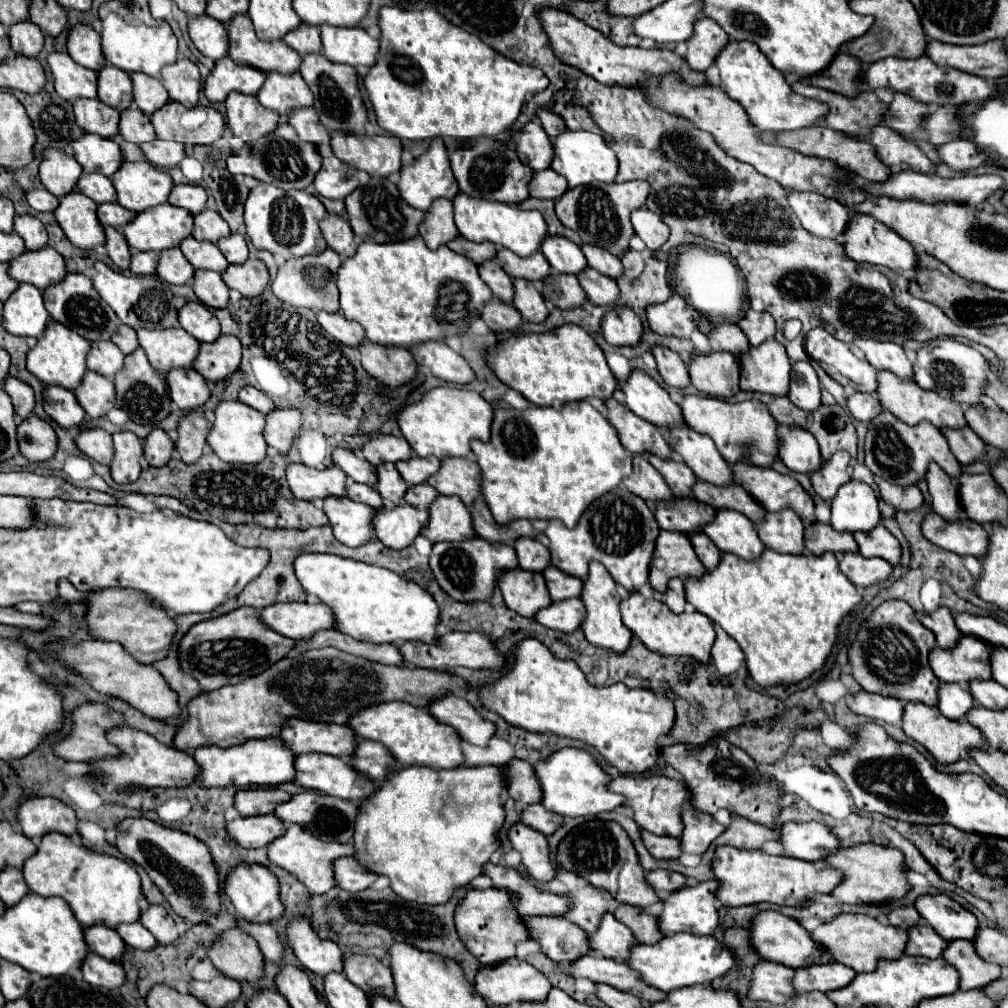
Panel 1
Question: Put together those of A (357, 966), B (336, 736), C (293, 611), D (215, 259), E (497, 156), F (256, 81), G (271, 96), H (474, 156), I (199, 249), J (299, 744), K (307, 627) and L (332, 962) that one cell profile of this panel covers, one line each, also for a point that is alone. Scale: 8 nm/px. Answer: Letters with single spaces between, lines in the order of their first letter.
A
B J
C K
D I
E H
F
G
L

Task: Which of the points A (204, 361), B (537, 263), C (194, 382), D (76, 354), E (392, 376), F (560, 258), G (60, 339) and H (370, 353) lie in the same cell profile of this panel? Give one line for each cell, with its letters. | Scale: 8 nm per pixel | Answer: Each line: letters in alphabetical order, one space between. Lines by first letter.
A
B
C
D G
E H
F

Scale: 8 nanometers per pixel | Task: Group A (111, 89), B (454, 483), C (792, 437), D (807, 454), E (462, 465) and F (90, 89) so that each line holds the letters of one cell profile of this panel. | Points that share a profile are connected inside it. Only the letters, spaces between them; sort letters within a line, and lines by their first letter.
A
B E
C D
F

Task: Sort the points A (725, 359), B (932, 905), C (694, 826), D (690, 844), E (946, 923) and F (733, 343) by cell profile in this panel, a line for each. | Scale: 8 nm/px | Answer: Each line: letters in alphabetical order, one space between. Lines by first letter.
A
B E
C D
F

